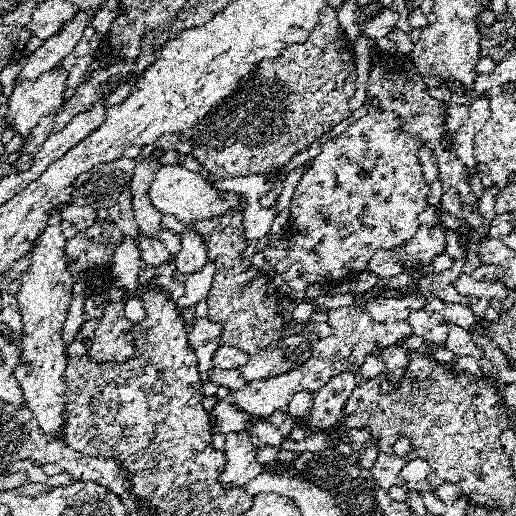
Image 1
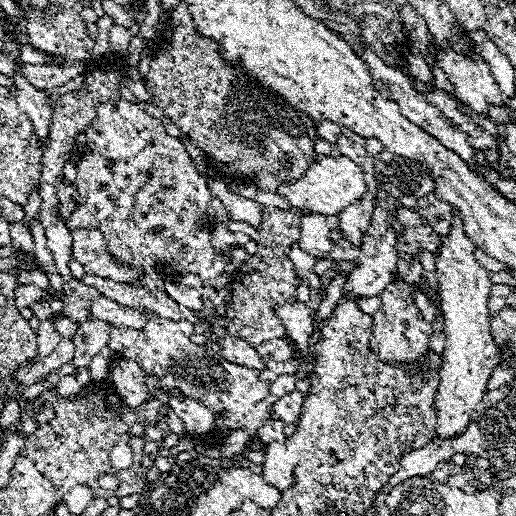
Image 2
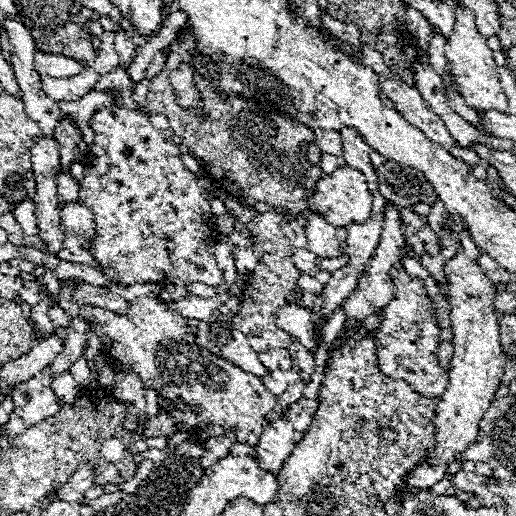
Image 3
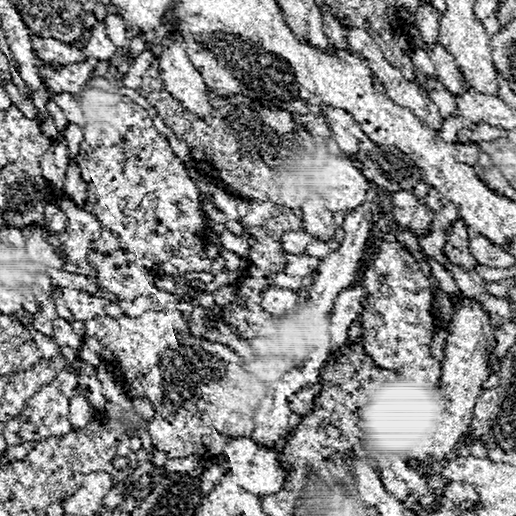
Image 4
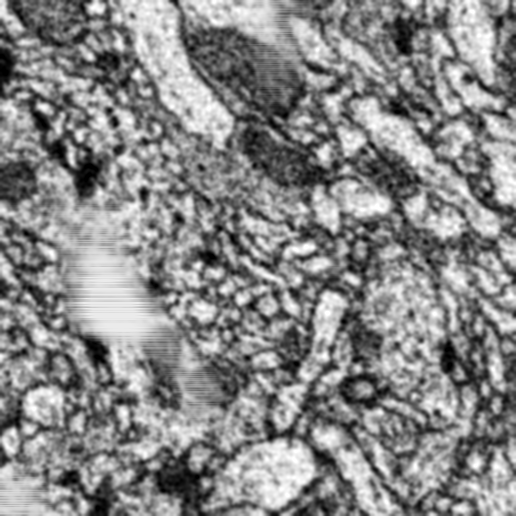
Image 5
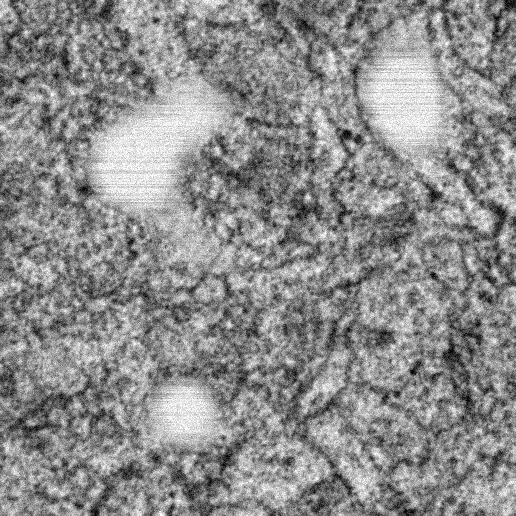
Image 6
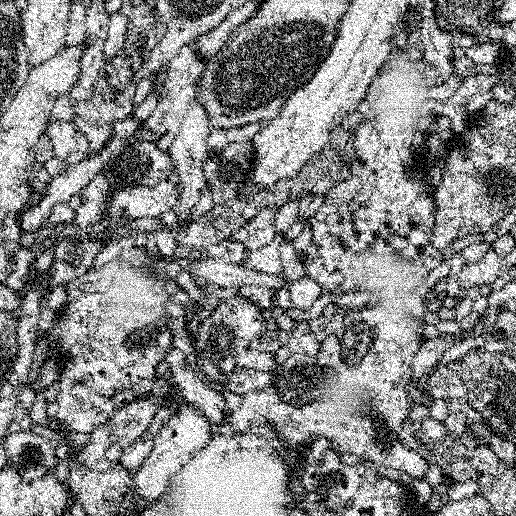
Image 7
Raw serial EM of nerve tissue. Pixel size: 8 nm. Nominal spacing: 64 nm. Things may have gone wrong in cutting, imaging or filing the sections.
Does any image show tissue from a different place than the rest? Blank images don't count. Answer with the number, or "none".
none

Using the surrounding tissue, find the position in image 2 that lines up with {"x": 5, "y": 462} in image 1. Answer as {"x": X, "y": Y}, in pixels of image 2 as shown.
{"x": 503, "y": 453}

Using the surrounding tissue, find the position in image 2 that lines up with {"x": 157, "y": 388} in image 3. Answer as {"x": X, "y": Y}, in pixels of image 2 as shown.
{"x": 164, "y": 397}

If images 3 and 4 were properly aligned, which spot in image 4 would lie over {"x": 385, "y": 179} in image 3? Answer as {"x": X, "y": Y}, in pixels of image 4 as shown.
{"x": 378, "y": 166}

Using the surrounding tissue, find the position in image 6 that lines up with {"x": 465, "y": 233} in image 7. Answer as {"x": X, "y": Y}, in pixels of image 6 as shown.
{"x": 50, "y": 233}

